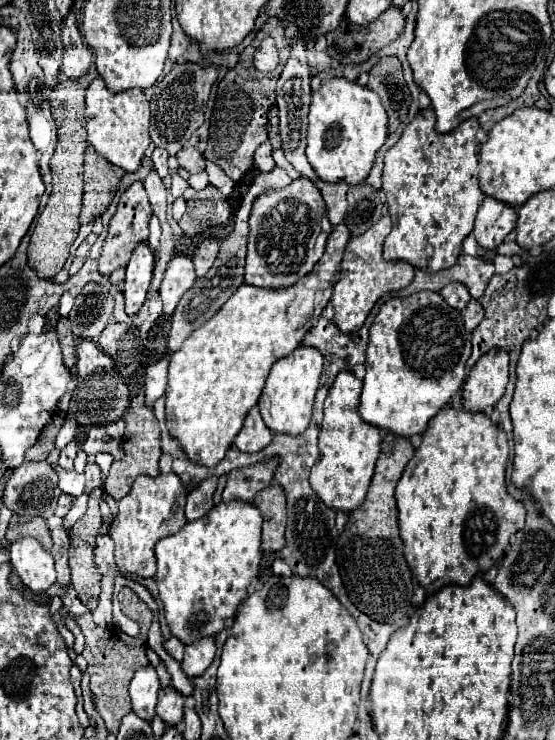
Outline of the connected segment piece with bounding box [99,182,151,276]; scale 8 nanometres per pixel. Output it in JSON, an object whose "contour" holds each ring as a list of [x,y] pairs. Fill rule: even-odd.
{"contour":[[[135,182],[131,184],[119,198],[119,204],[117,204],[117,212],[115,216],[111,218],[111,224],[109,224],[109,234],[105,238],[105,244],[103,244],[103,250],[101,250],[101,256],[99,256],[99,272],[101,274],[111,274],[115,268],[119,266],[127,266],[129,262],[129,256],[133,252],[133,248],[147,240],[149,236],[149,228],[147,228],[147,220],[149,220],[149,214],[151,214],[151,206],[149,206],[149,200],[147,200],[147,194],[145,194],[145,188],[141,182]]]}

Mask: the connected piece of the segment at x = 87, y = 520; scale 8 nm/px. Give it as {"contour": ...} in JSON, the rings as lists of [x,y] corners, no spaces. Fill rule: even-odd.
{"contour":[[[95,488],[89,494],[89,508],[81,520],[75,522],[71,528],[71,548],[69,548],[69,568],[71,568],[71,586],[75,588],[79,600],[93,610],[99,602],[101,592],[101,576],[97,572],[97,566],[93,562],[93,550],[95,550],[95,538],[99,534],[99,528],[103,524],[99,514],[99,502],[101,502],[101,488]]]}

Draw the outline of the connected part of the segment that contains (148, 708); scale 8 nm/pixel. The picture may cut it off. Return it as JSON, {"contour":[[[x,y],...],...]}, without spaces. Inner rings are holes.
{"contour":[[[141,666],[129,686],[129,694],[131,694],[131,706],[133,710],[141,716],[147,718],[147,722],[151,722],[151,718],[155,716],[155,704],[157,704],[157,692],[159,692],[159,678],[155,668],[149,666]]]}

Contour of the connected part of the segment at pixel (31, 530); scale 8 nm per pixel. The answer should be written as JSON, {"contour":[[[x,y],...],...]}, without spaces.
{"contour":[[[33,518],[25,524],[17,524],[15,528],[7,530],[7,540],[15,542],[17,538],[25,538],[25,536],[33,536],[41,542],[41,546],[45,546],[45,550],[51,550],[53,542],[51,542],[51,532],[47,528],[47,520],[45,518]]]}

